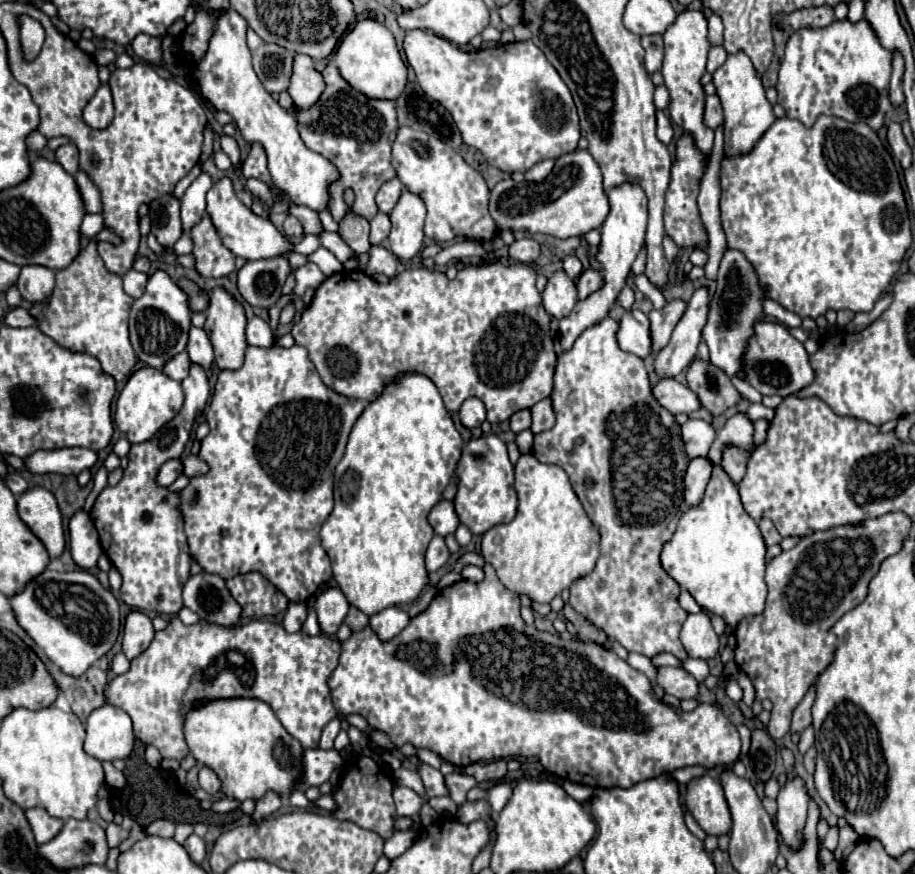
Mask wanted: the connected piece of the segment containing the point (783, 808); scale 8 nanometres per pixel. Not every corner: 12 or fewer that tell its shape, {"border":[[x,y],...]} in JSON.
{"border":[[804,780],[786,782],[776,802],[778,832],[788,848],[804,844]]}

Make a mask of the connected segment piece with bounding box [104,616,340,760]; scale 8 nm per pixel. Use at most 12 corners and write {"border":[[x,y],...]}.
{"border":[[250,620],[154,634],[106,684],[182,760],[196,702],[264,700],[316,748],[340,642]]}

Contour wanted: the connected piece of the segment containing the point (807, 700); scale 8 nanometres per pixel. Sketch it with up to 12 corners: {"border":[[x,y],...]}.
{"border":[[812,686],[796,706],[790,732],[802,732],[812,724],[812,704],[816,688]]}

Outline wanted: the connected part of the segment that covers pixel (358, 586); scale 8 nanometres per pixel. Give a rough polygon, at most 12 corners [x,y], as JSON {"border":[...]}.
{"border":[[402,372],[356,420],[320,538],[368,616],[428,582],[462,452]]}

